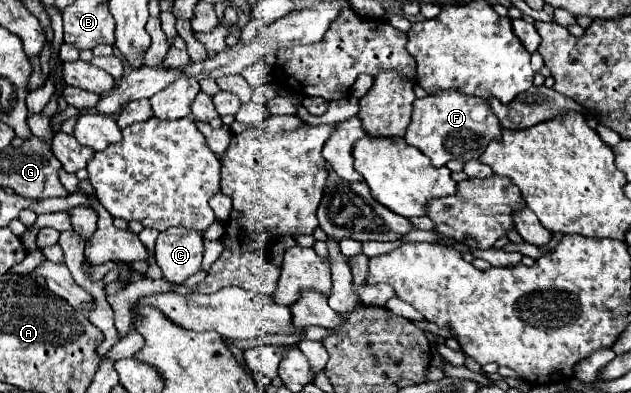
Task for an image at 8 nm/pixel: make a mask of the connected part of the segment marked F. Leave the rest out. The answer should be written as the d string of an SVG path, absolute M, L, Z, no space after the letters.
M440 92L438 96L426 96L414 100L412 120L406 128L406 144L416 146L426 154L434 166L444 166L450 160L478 158L492 138L500 138L498 118L492 114L486 100L476 96L462 96L460 92Z

